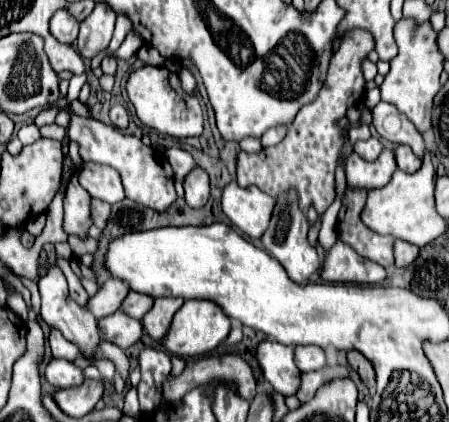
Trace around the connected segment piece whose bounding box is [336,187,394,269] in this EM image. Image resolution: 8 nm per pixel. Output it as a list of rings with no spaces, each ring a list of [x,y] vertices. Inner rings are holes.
[[[346,187],[342,197],[342,209],[336,223],[336,233],[342,243],[348,243],[356,253],[362,257],[382,265],[384,269],[394,267],[394,237],[392,235],[378,235],[370,227],[366,227],[360,219],[360,211],[364,209],[368,191],[352,191]]]

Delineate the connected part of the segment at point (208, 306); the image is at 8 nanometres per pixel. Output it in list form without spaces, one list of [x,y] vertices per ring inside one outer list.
[[[194,299],[194,301],[184,301],[184,305],[178,309],[162,345],[172,355],[192,359],[192,357],[200,357],[204,353],[214,351],[228,337],[228,333],[230,333],[230,319],[224,315],[224,311],[220,311],[220,307],[216,307],[216,303],[212,301]]]

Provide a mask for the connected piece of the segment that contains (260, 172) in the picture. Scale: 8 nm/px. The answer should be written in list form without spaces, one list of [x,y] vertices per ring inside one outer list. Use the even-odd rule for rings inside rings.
[[[352,29],[344,35],[340,47],[336,49],[328,77],[324,83],[324,91],[320,91],[318,99],[306,107],[302,107],[288,129],[286,137],[274,145],[264,147],[260,153],[244,153],[238,155],[238,183],[242,187],[258,187],[260,191],[280,197],[288,191],[298,193],[300,209],[306,211],[308,207],[314,207],[318,215],[322,215],[336,199],[336,167],[340,165],[342,149],[346,143],[346,131],[338,125],[340,119],[346,117],[348,109],[354,105],[360,105],[366,95],[366,79],[362,75],[362,61],[368,57],[368,53],[374,51],[374,39],[370,33],[362,29]]]

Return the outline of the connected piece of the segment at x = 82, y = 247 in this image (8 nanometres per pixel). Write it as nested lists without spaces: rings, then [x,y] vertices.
[[[70,235],[68,237],[68,243],[72,249],[73,254],[77,257],[80,257],[84,254],[93,255],[98,250],[98,241],[91,237],[80,239],[75,235]]]

